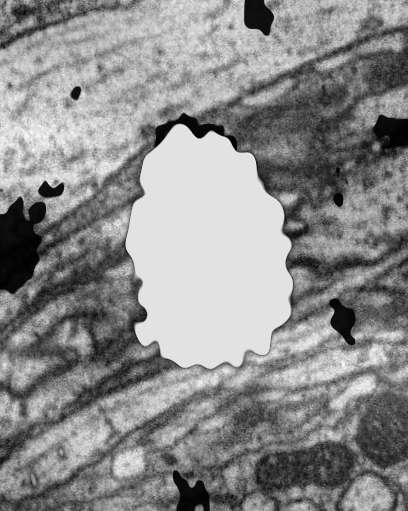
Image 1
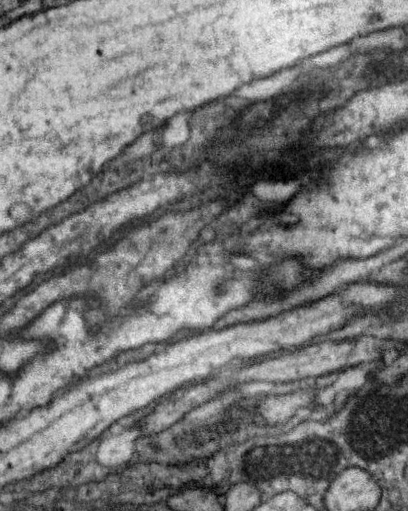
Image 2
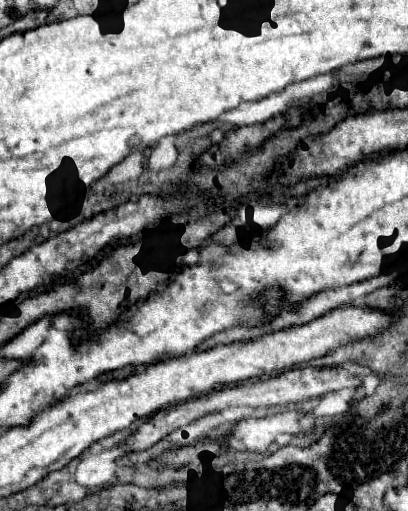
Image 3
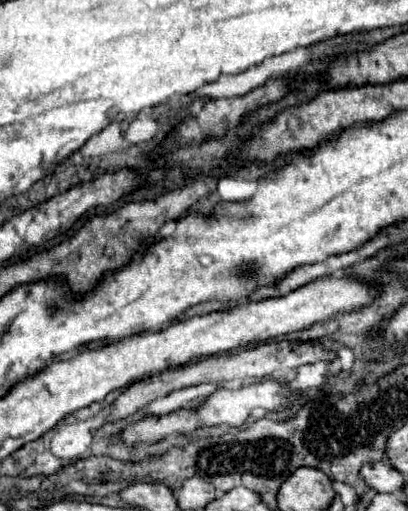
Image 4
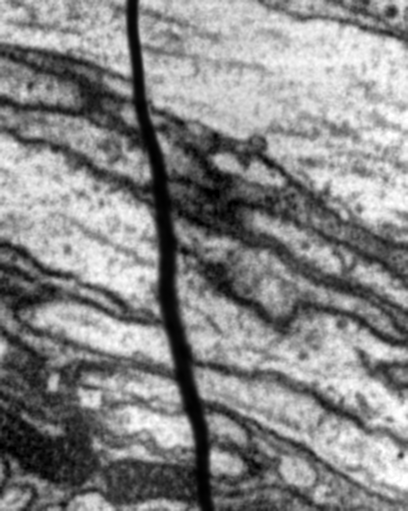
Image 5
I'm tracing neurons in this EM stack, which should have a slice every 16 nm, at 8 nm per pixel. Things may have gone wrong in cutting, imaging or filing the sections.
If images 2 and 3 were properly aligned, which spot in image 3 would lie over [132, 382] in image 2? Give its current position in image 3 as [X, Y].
[112, 403]

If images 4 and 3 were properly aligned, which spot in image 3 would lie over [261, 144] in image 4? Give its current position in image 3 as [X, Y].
[283, 171]

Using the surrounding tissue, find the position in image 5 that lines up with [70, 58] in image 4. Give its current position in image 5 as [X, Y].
[306, 89]

